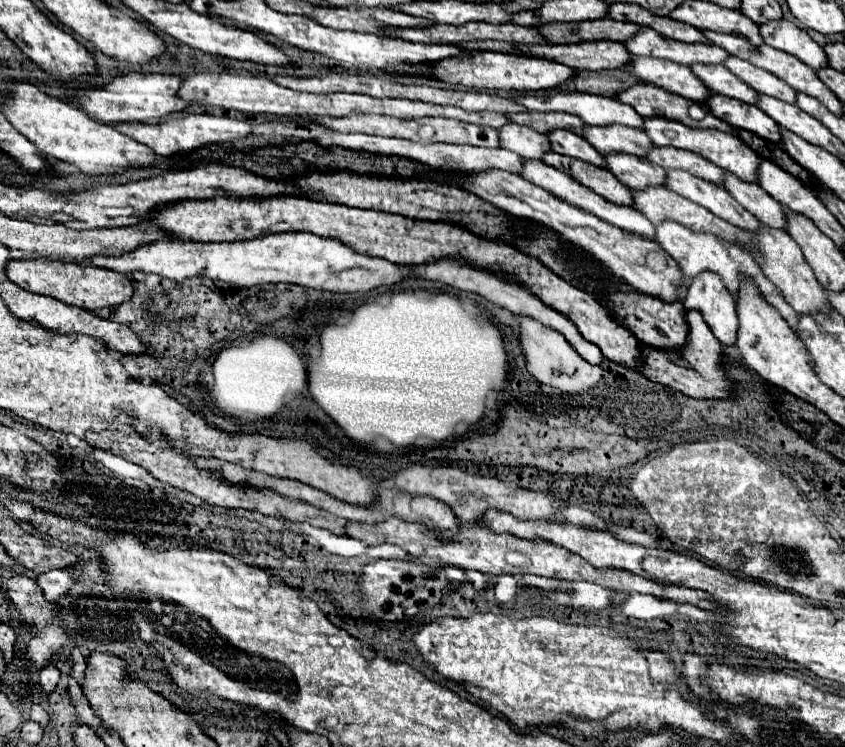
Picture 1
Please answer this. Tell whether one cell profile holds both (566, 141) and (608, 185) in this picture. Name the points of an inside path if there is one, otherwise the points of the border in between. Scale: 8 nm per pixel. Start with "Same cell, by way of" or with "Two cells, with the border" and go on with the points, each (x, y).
Two cells, with the border (551, 149), (558, 154), (577, 158), (579, 161), (588, 162), (588, 164), (607, 169)

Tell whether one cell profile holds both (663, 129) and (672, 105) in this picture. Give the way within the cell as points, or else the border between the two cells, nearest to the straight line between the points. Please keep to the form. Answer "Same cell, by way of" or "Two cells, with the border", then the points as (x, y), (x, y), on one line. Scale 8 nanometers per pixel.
Two cells, with the border (643, 118), (664, 116), (664, 118), (670, 120), (683, 122), (686, 126), (691, 126), (692, 128), (718, 129), (735, 133)

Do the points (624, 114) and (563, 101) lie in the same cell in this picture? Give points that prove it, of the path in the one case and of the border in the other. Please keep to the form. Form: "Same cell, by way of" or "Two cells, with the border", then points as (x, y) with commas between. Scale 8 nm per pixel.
Same cell, by way of (593, 114)

